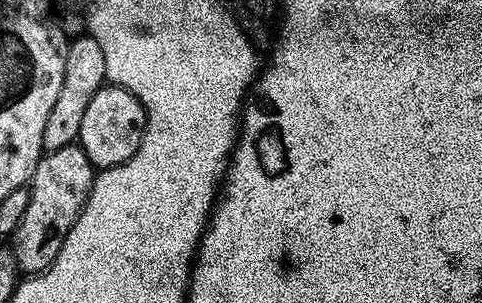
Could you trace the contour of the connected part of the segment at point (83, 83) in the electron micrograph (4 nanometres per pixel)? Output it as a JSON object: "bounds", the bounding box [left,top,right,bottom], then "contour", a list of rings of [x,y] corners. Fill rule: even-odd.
{"bounds":[44,33,108,152],"contour":[[[80,33],[77,39],[69,42],[65,51],[66,69],[62,73],[62,89],[58,89],[58,101],[54,101],[54,109],[50,117],[46,117],[46,129],[44,130],[44,151],[50,152],[54,149],[62,149],[66,145],[76,143],[80,138],[82,129],[82,117],[94,93],[105,86],[108,74],[106,73],[106,57],[102,57],[102,45],[91,33]]]}

